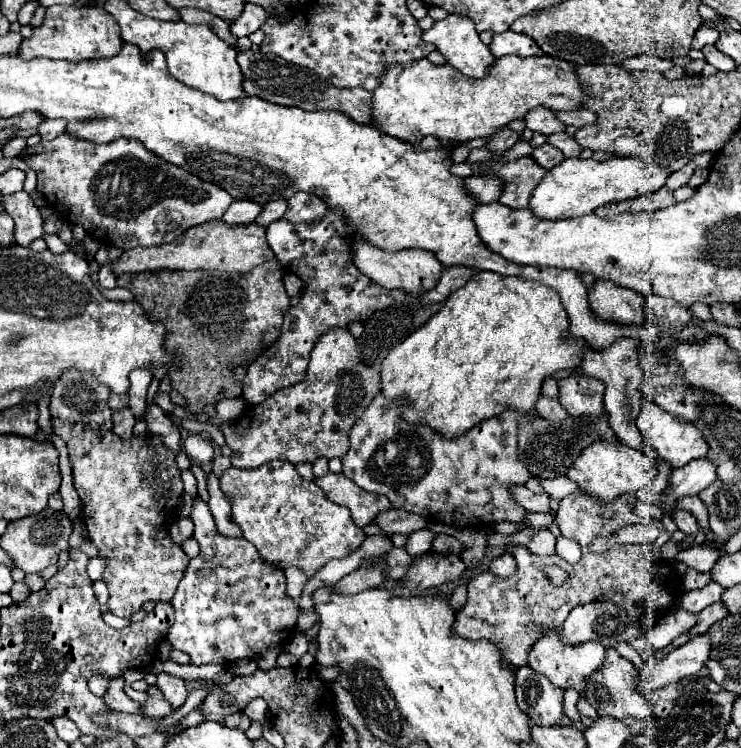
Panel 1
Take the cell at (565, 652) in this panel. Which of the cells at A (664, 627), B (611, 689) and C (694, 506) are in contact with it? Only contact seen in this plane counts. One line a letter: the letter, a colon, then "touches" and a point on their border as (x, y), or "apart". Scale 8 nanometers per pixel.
A: apart
B: touches (595, 670)
C: apart

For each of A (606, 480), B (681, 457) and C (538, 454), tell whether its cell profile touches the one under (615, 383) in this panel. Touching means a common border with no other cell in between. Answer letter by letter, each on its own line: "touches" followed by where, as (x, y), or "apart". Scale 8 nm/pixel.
A: touches (627, 445)
B: touches (636, 419)
C: touches (609, 423)

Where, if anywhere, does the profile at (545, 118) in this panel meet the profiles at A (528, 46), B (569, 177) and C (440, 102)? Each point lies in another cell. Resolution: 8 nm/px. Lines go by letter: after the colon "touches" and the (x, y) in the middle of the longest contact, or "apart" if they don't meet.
A: apart
B: apart
C: touches (543, 107)

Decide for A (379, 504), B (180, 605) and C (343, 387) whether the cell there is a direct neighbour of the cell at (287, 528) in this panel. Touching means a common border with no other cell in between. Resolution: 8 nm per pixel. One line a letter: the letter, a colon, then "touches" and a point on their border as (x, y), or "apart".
A: touches (338, 504)
B: touches (259, 555)
C: touches (263, 464)

